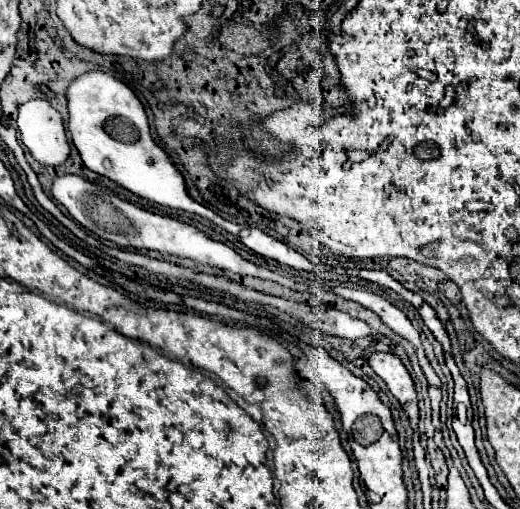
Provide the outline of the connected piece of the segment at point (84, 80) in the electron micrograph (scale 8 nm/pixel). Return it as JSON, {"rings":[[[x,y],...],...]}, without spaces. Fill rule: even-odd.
{"rings":[[[91,70],[91,72],[77,76],[77,80],[71,80],[65,96],[67,96],[67,110],[69,110],[67,128],[71,132],[75,148],[81,154],[83,164],[89,170],[113,180],[115,184],[127,188],[129,192],[133,192],[149,202],[197,214],[197,216],[213,222],[215,226],[221,226],[229,234],[237,236],[247,248],[251,248],[253,252],[257,252],[265,258],[277,260],[277,262],[287,264],[297,270],[315,272],[316,266],[305,256],[301,256],[299,252],[289,248],[287,244],[271,238],[270,235],[261,232],[259,228],[233,224],[233,222],[221,218],[219,214],[215,214],[211,208],[195,202],[185,190],[185,180],[183,180],[181,172],[173,166],[173,162],[165,154],[165,150],[153,142],[145,108],[139,102],[139,98],[135,96],[135,92],[125,82],[121,82],[119,78],[115,78],[107,72]]]}

